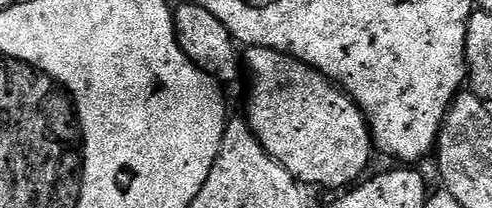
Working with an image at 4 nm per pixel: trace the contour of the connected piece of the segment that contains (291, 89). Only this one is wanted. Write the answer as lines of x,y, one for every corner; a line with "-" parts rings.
254,46
248,54
247,74
249,70
253,77
253,95
249,98
247,121
261,147
291,177
306,187
322,186
325,190
337,190
333,192
352,187
366,173
364,170
369,166
369,157
375,154
373,135
357,103
341,87
334,86
324,74
289,54
280,54
278,50
266,46

